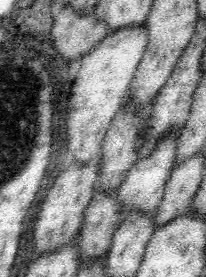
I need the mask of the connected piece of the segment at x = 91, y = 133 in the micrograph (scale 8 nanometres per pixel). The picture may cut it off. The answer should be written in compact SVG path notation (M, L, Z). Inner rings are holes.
M144 24L132 30L116 31L104 37L84 55L82 67L71 89L70 107L66 111L68 151L72 151L76 161L72 165L84 167L92 159L98 158L108 129L124 107L132 77L144 55L147 46L145 34Z

